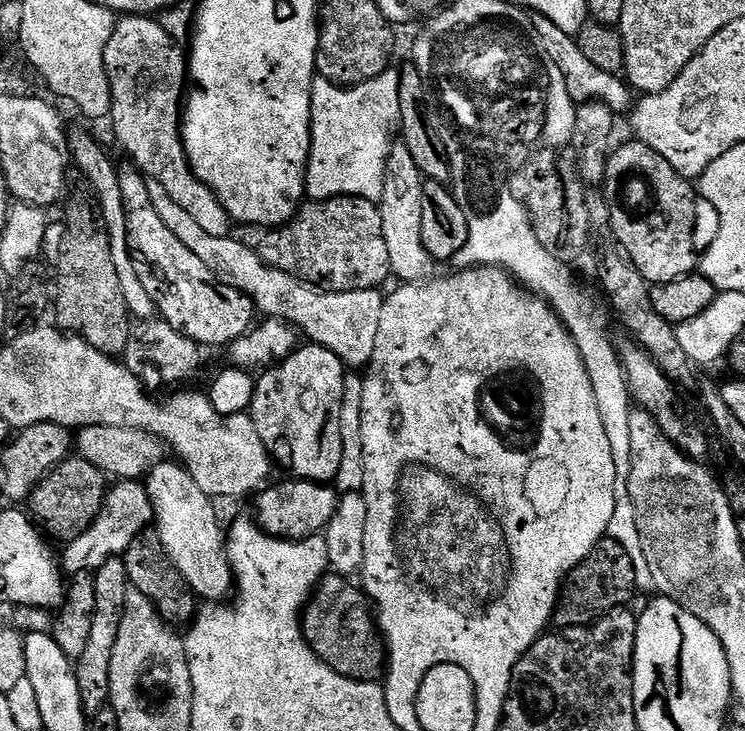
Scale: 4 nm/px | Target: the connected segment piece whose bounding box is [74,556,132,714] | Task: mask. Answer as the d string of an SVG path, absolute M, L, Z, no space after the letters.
M123 556L110 558L110 562L102 562L102 566L94 573L94 598L96 609L90 628L90 642L86 642L86 654L75 661L76 677L84 695L84 710L95 714L109 703L110 694L110 658L114 658L114 646L118 642L118 630L124 617L124 607L128 604L128 594L132 588L130 574L126 570Z

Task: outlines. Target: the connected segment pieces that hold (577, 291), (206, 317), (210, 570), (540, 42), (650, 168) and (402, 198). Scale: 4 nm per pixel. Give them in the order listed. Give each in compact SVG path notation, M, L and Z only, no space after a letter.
M503 195L500 208L488 214L472 214L468 217L466 243L460 250L460 265L457 271L475 267L502 267L541 299L547 301L556 316L563 322L568 333L575 340L583 361L586 362L587 373L590 374L594 386L598 410L602 415L602 424L610 441L611 453L615 464L615 508L610 520L607 535L618 542L626 550L634 562L636 588L639 593L656 592L654 574L651 573L650 562L645 556L641 534L638 531L637 511L629 494L630 476L630 414L634 411L634 401L629 390L628 376L624 364L620 360L619 349L614 346L608 322L601 306L584 292L577 284L571 270L572 266L565 260L557 258L547 250L539 233L532 224L531 213L524 202L510 195Z
M127 166L119 169L122 201L128 216L129 246L133 262L136 264L138 278L146 286L150 298L156 303L159 315L174 330L186 334L198 345L224 344L231 346L240 336L244 336L253 327L258 313L252 300L246 293L234 286L220 283L220 279L190 250L182 246L174 233L167 228L166 222L158 218L154 202L150 198L149 181L143 172Z
M165 462L154 466L146 477L148 497L152 503L154 530L170 554L174 566L186 578L192 591L204 602L224 602L234 588L232 564L228 560L226 532L220 529L213 497L208 496L194 482L187 468L179 462Z
M533 13L531 17L535 30L537 52L540 56L553 59L554 64L558 66L558 70L564 76L568 94L575 103L581 104L591 100L599 100L600 103L610 106L618 114L627 113L633 107L633 93L629 85L619 75L599 69L594 62L587 59L586 54L583 54L579 41L571 33L560 30L544 15Z
M632 138L622 145L608 159L602 191L608 197L610 206L610 222L616 242L624 249L624 253L632 259L634 266L648 279L649 284L665 284L674 282L683 276L691 276L698 268L698 248L696 252L696 200L698 192L695 187L666 162L662 154L658 154L641 140Z
M403 142L393 143L388 151L388 162L382 198L378 201L382 214L382 234L386 238L386 251L390 253L392 276L405 284L427 282L437 275L438 262L422 242L422 190L425 176L418 170L413 155Z

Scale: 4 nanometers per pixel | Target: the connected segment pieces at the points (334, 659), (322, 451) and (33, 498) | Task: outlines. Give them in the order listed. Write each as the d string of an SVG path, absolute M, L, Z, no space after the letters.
M336 574L329 575L321 580L318 591L313 595L303 613L302 627L304 636L307 637L308 643L311 644L320 660L326 662L338 674L342 674L351 680L363 680L365 682L379 681L385 675L386 641L378 627L377 617L370 607L368 594L363 587L356 585L355 588L352 582L345 582Z
M311 342L259 373L250 415L269 457L297 480L331 485L342 466L342 406L346 365L330 350Z
M69 458L57 464L36 485L26 501L26 508L33 521L53 541L56 539L67 542L90 530L90 526L96 521L96 515L102 510L109 491L109 477L105 476L102 470L98 470L98 466L79 458Z

